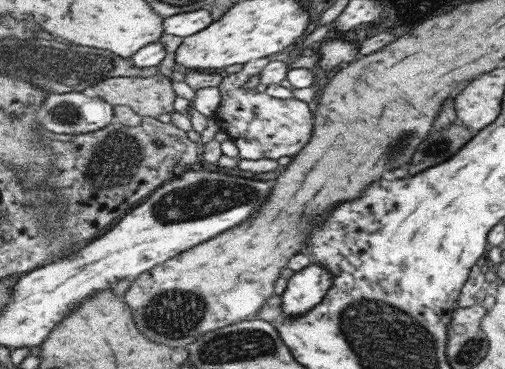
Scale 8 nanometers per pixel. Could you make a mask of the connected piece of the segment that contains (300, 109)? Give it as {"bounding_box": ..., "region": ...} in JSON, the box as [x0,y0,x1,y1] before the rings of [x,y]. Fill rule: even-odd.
{"bounding_box":[216,60,315,160],"region":[[[251,60],[242,65],[241,72],[224,77],[218,86],[221,90],[221,102],[216,112],[219,128],[226,131],[238,149],[238,156],[245,160],[296,157],[309,144],[313,134],[315,118],[314,113],[311,114],[311,105],[296,97],[289,100],[277,99],[266,92],[243,87],[254,73],[262,70],[265,63],[263,60]]]}

